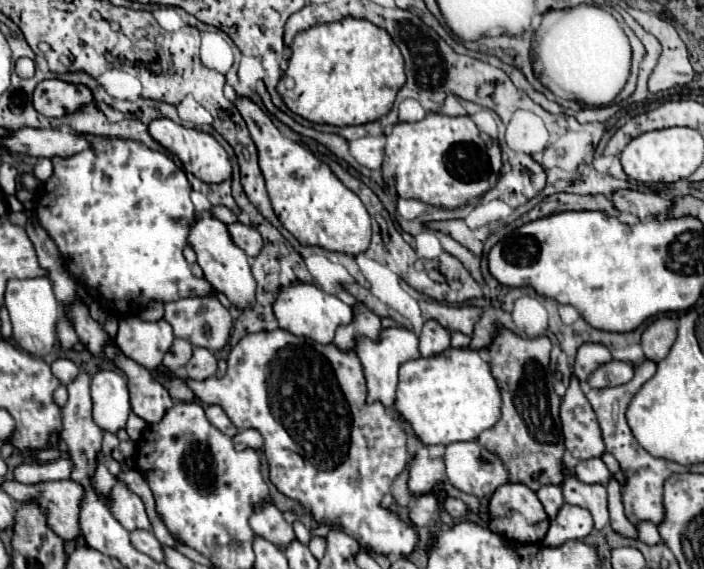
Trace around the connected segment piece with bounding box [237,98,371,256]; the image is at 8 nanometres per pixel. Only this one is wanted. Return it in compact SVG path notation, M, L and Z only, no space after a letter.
M239 98L237 108L257 146L259 168L265 176L267 192L281 224L303 246L321 246L325 250L345 252L351 256L365 252L371 240L371 220L359 196L349 190L331 172L331 168L313 156L303 144L283 136L257 104L247 98Z

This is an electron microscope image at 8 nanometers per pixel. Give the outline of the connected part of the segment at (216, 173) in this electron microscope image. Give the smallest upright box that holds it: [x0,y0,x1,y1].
[149,118,231,184]

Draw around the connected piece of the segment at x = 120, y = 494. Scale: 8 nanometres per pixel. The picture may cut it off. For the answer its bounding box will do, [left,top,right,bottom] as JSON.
[111,482,151,532]

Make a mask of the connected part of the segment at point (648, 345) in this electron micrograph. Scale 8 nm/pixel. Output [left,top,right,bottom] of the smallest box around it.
[641,316,677,362]

